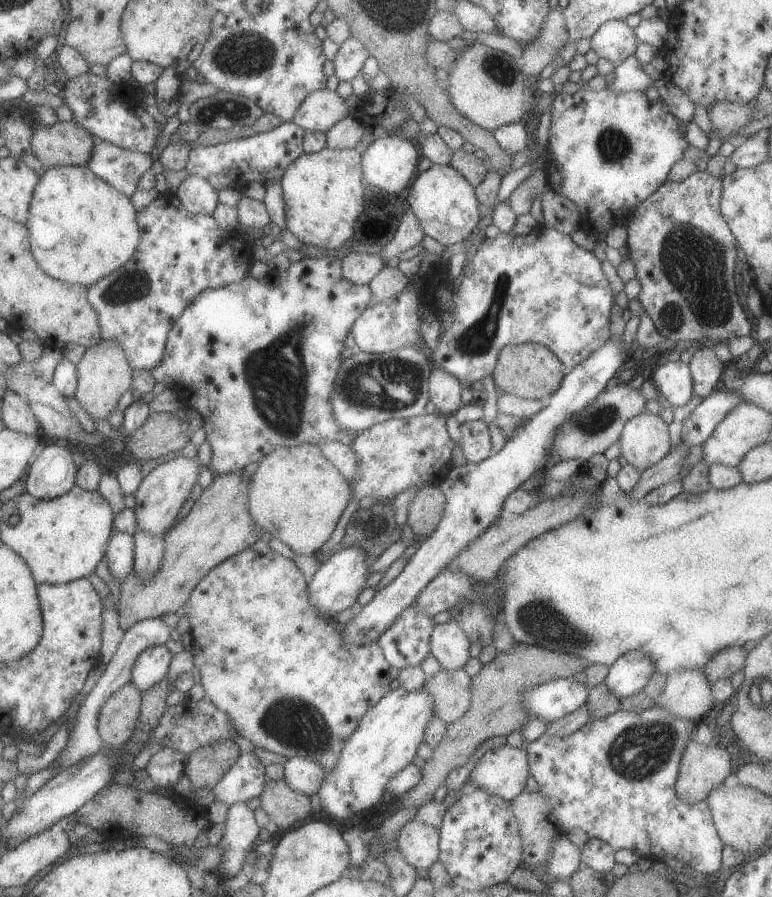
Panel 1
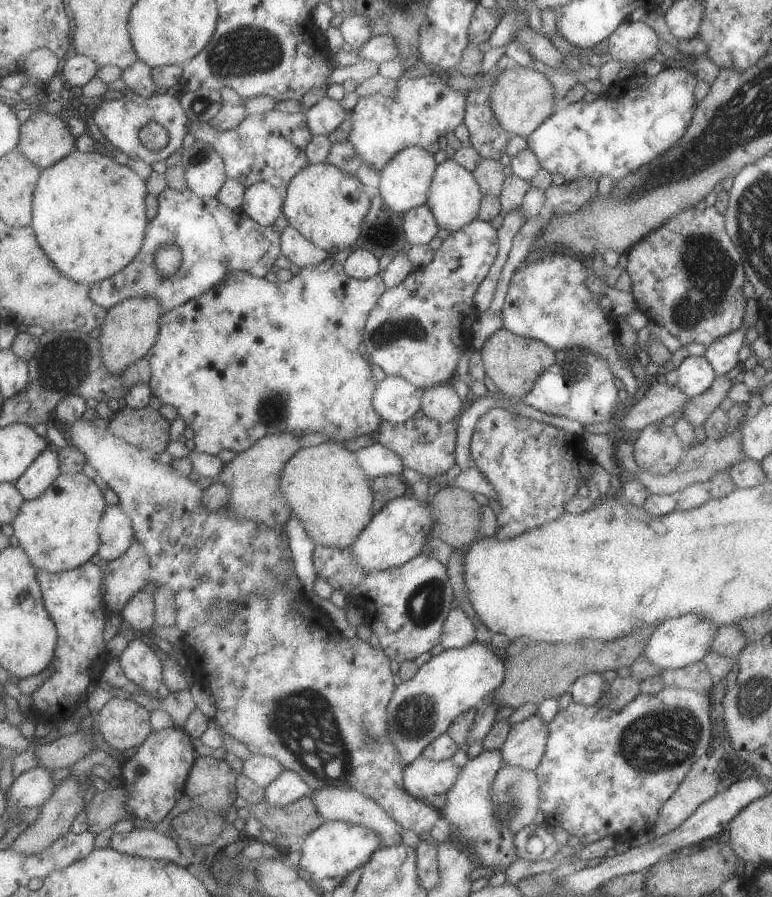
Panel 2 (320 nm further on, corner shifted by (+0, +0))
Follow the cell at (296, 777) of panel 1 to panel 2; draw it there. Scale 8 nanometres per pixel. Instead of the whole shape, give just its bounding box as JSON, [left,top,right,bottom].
[265,771,314,807]

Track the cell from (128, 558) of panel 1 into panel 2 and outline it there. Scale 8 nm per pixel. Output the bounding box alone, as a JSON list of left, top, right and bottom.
[98,504,135,562]

